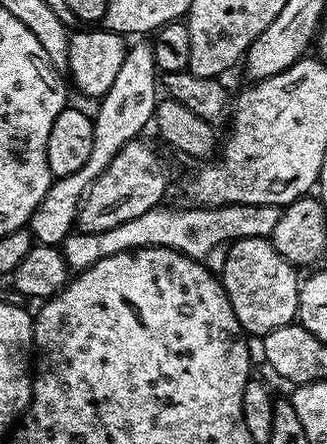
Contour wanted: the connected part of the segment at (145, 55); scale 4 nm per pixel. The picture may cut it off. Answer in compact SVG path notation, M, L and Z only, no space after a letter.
M143 39L136 41L139 42L128 48L121 63L121 71L117 71L117 79L113 79L113 87L109 87L109 91L98 102L99 110L93 113L93 151L85 167L81 167L81 171L73 171L73 175L54 178L45 199L39 204L37 211L33 211L29 228L32 238L38 244L58 247L63 245L62 241L70 235L71 228L76 228L79 207L83 204L92 183L99 178L101 171L105 171L105 167L109 167L109 163L117 155L117 151L125 147L125 143L136 140L142 134L139 132L146 125L152 124L157 104L157 70L150 44Z

